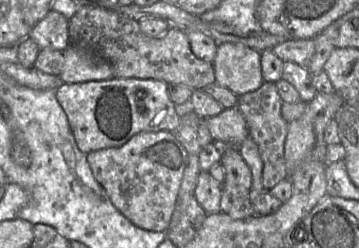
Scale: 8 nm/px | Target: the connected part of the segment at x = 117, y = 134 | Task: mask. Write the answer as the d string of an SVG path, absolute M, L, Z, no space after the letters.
M113 78L75 84L63 83L56 90L56 98L67 115L77 147L86 155L101 149L120 147L140 132L172 132L180 125L180 117L169 97L169 84L162 80Z

